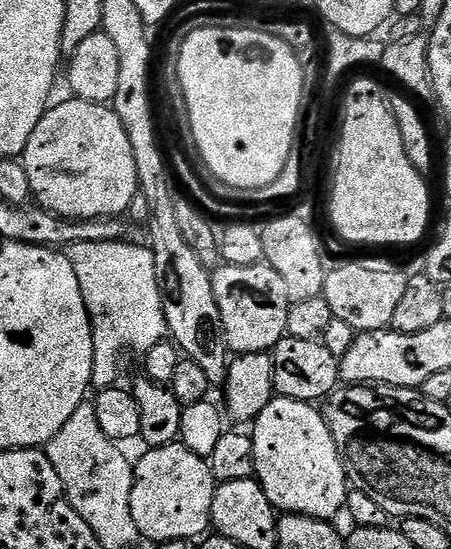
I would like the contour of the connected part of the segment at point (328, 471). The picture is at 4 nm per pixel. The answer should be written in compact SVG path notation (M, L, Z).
M274 396L252 422L251 436L255 447L255 480L263 487L267 499L271 499L274 509L285 515L297 513L300 517L314 517L328 522L334 520L337 512L345 509L345 501L351 492L349 477L325 422L324 412L316 404Z

